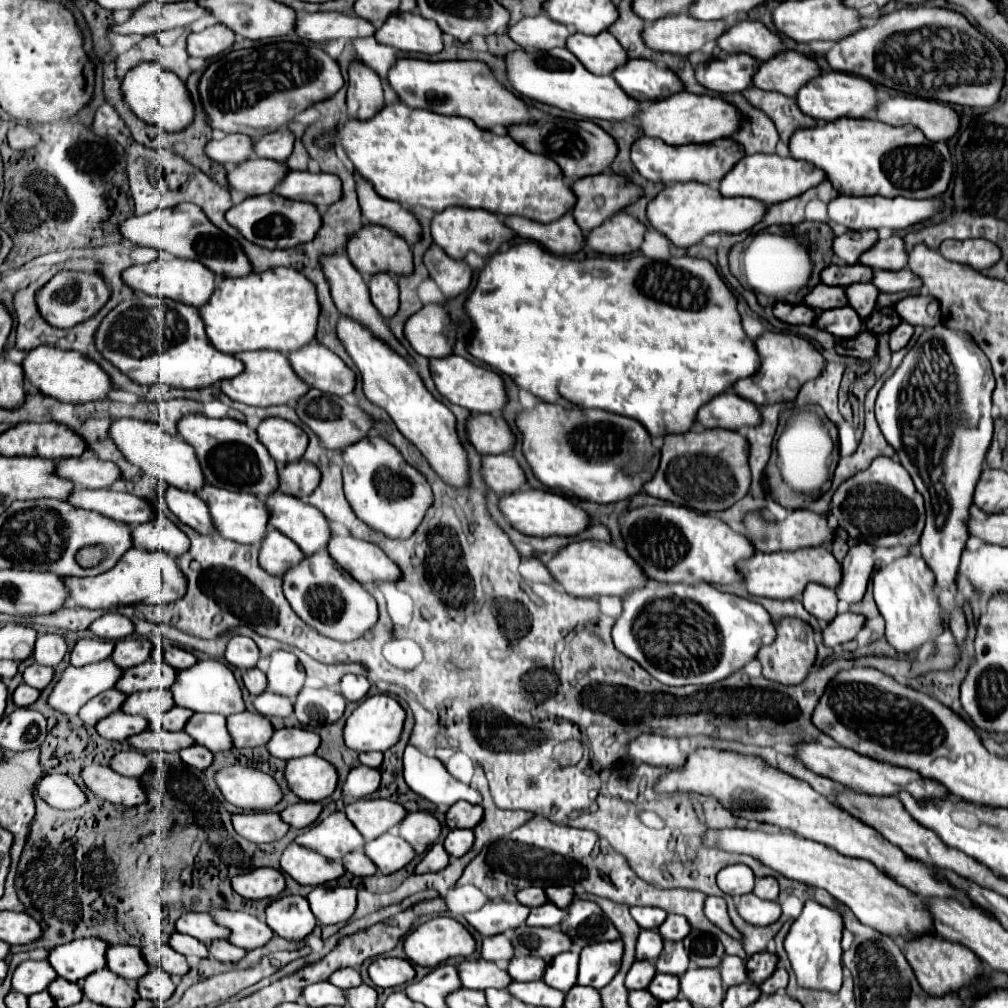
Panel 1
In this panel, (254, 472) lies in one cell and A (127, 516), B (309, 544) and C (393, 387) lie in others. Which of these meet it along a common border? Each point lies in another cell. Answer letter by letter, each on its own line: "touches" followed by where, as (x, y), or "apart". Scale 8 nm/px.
A: apart
B: touches (270, 493)
C: apart

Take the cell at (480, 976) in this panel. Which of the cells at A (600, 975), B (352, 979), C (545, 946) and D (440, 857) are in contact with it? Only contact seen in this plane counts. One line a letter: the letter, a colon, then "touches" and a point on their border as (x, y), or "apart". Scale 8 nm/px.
A: apart
B: apart
C: apart
D: apart

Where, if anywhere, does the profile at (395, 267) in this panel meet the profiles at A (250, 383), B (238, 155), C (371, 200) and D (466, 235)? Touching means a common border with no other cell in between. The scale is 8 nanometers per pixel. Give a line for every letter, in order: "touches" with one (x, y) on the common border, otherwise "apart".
A: apart
B: apart
C: touches (391, 229)
D: apart

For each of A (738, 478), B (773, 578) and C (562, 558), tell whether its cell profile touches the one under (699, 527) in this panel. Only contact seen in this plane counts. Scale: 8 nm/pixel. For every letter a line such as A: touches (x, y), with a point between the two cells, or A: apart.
A: touches (693, 510)
B: touches (736, 569)
C: touches (636, 564)

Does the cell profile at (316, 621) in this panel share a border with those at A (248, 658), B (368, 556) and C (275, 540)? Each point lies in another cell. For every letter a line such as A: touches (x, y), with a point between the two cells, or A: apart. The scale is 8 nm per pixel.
A: apart
B: touches (344, 569)
C: touches (292, 566)

